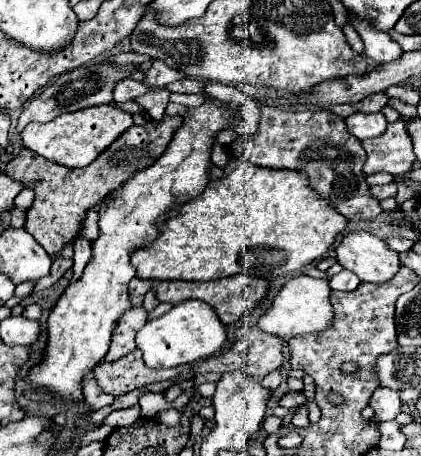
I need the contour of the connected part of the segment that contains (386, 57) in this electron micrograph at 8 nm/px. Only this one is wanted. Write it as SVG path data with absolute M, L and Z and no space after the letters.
M352 18L352 22L364 42L364 54L368 58L376 60L378 64L388 64L388 62L398 60L404 54L400 46L388 34L380 34L378 30L372 30L368 22L356 22L356 18Z

